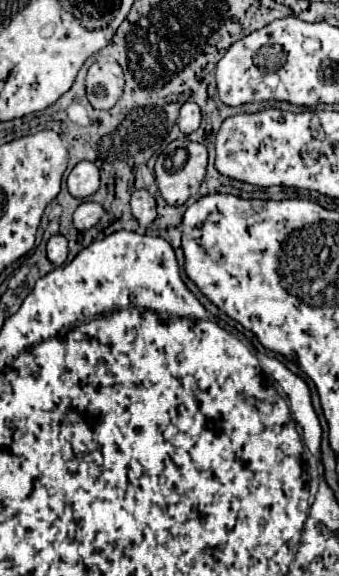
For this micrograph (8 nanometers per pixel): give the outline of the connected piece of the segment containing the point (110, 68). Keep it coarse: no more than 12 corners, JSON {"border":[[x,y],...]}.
{"border":[[97,61],[87,73],[87,99],[111,109],[125,89],[117,61]]}

